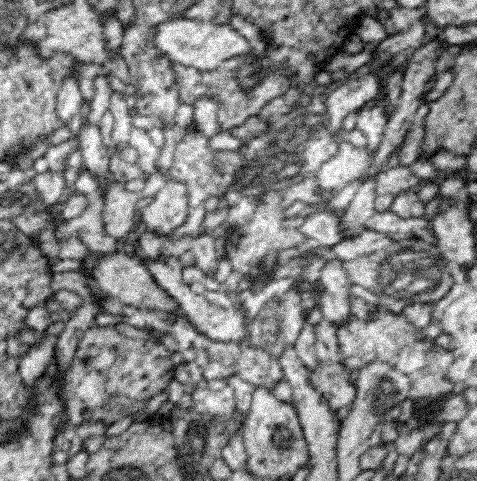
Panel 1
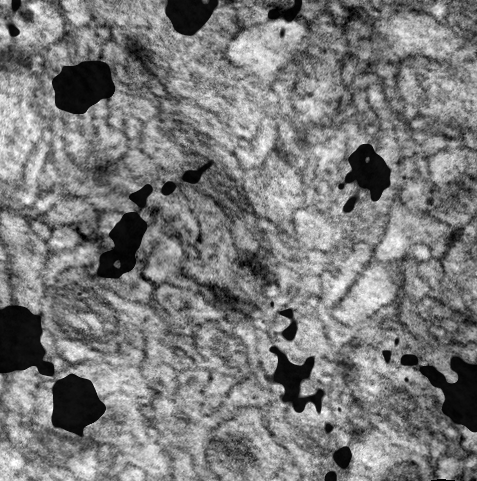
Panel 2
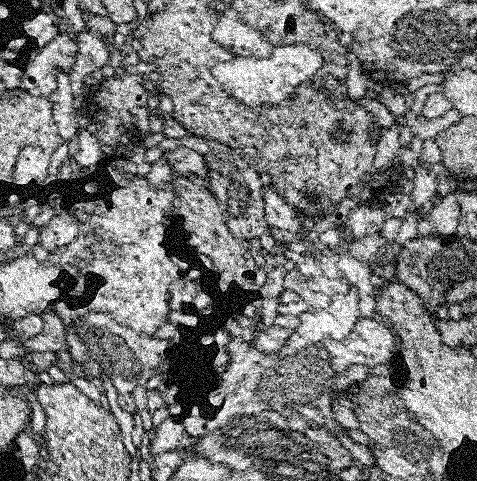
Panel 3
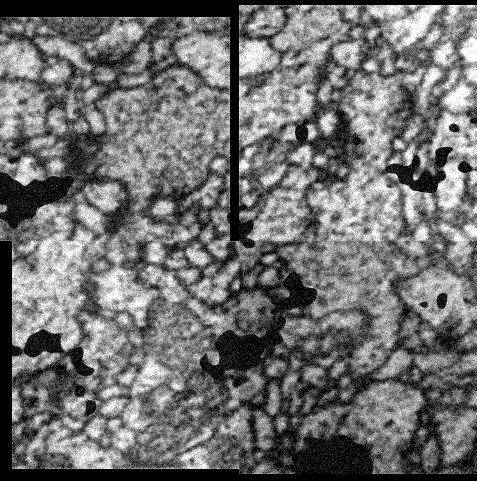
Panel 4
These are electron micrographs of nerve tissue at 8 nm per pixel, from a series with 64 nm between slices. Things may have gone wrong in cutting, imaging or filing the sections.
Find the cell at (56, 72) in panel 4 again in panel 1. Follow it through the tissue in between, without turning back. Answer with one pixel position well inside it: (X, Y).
(69, 101)

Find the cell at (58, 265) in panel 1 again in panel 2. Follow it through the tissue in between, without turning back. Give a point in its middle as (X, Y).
(432, 271)

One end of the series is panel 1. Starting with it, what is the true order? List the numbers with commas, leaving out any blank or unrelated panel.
1, 2, 3, 4

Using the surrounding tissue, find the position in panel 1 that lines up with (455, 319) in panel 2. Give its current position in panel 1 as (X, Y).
(35, 315)

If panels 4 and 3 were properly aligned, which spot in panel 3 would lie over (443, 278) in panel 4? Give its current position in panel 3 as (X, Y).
(17, 268)

